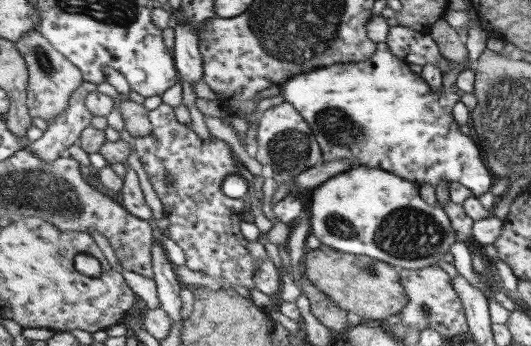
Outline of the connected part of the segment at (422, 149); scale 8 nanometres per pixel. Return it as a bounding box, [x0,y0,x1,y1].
[279,43,495,197]

